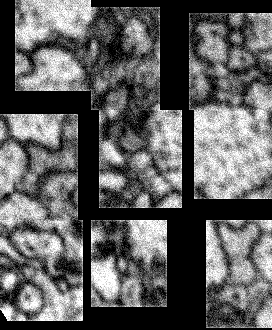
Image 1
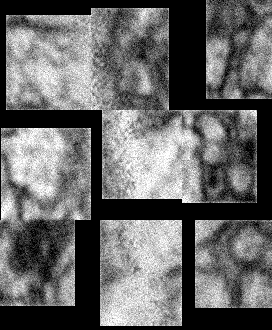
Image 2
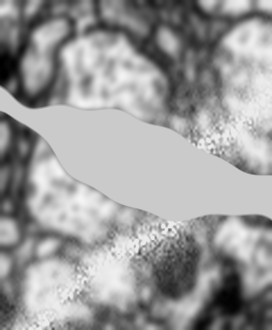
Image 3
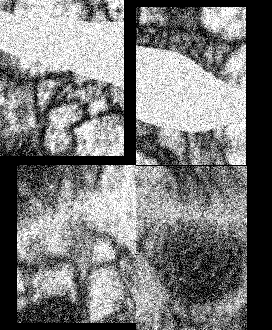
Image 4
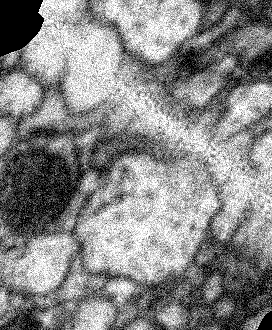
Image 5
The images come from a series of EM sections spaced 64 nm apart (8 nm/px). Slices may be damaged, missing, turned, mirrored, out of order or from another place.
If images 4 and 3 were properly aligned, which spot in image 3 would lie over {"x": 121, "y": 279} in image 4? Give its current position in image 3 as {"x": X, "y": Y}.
{"x": 65, "y": 267}

